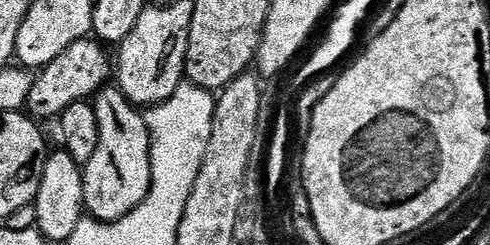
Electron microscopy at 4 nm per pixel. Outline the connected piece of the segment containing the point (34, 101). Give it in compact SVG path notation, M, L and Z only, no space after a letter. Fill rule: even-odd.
M87 37L68 45L68 49L60 53L60 57L46 64L33 76L25 110L35 120L43 121L42 119L50 118L53 120L62 115L64 109L68 109L68 105L81 103L97 96L112 79L112 55L105 50L109 51L94 37Z

